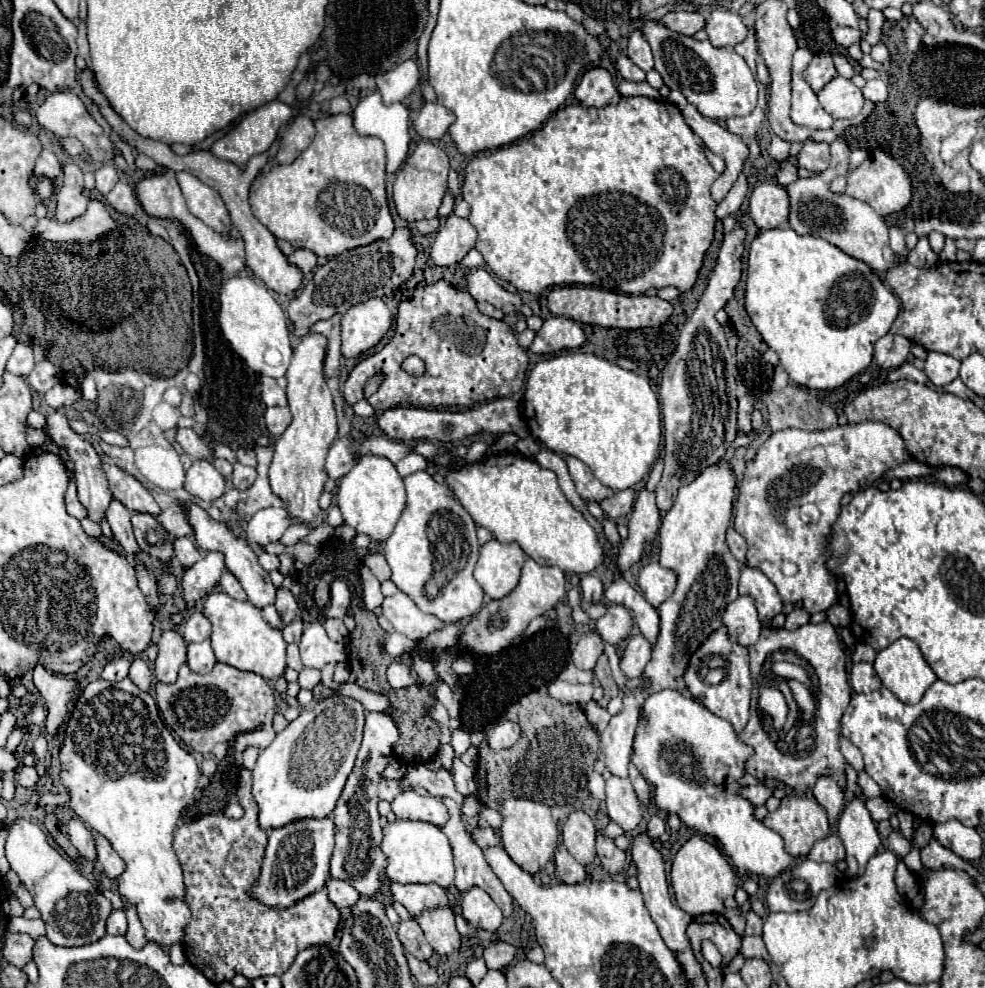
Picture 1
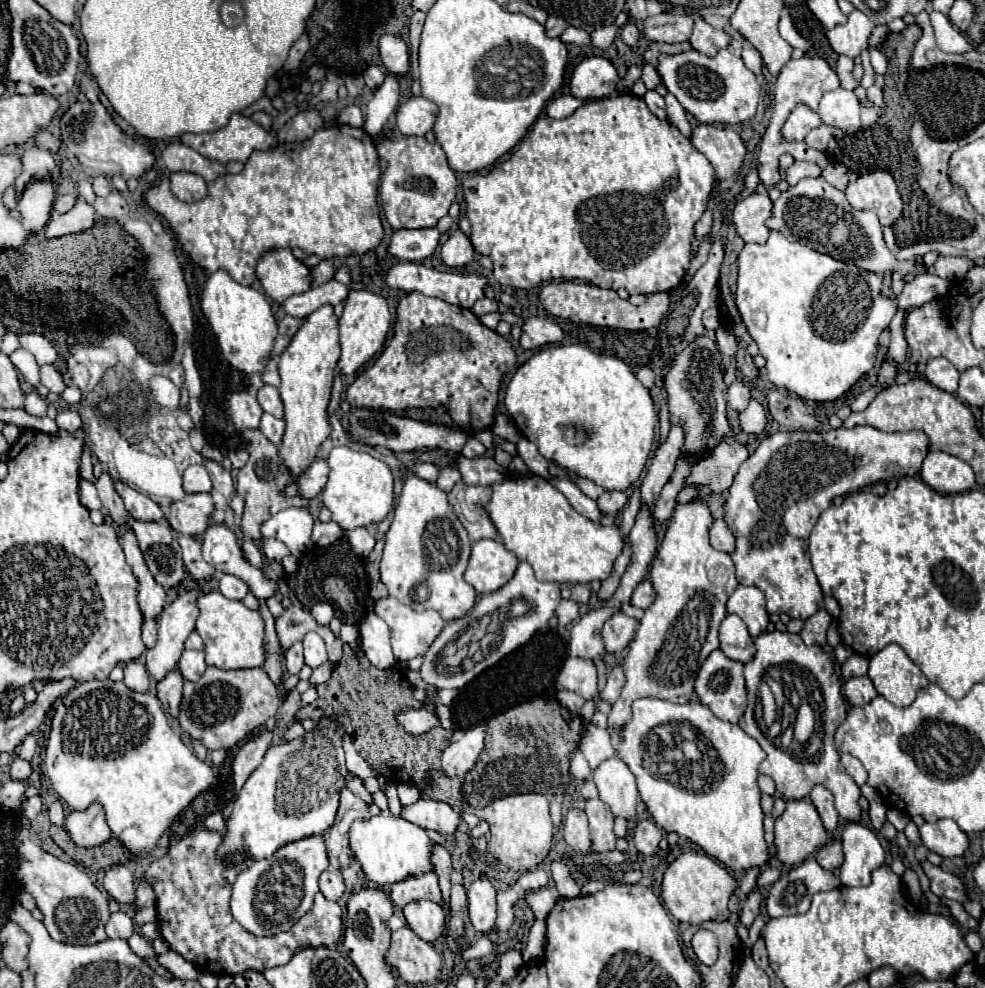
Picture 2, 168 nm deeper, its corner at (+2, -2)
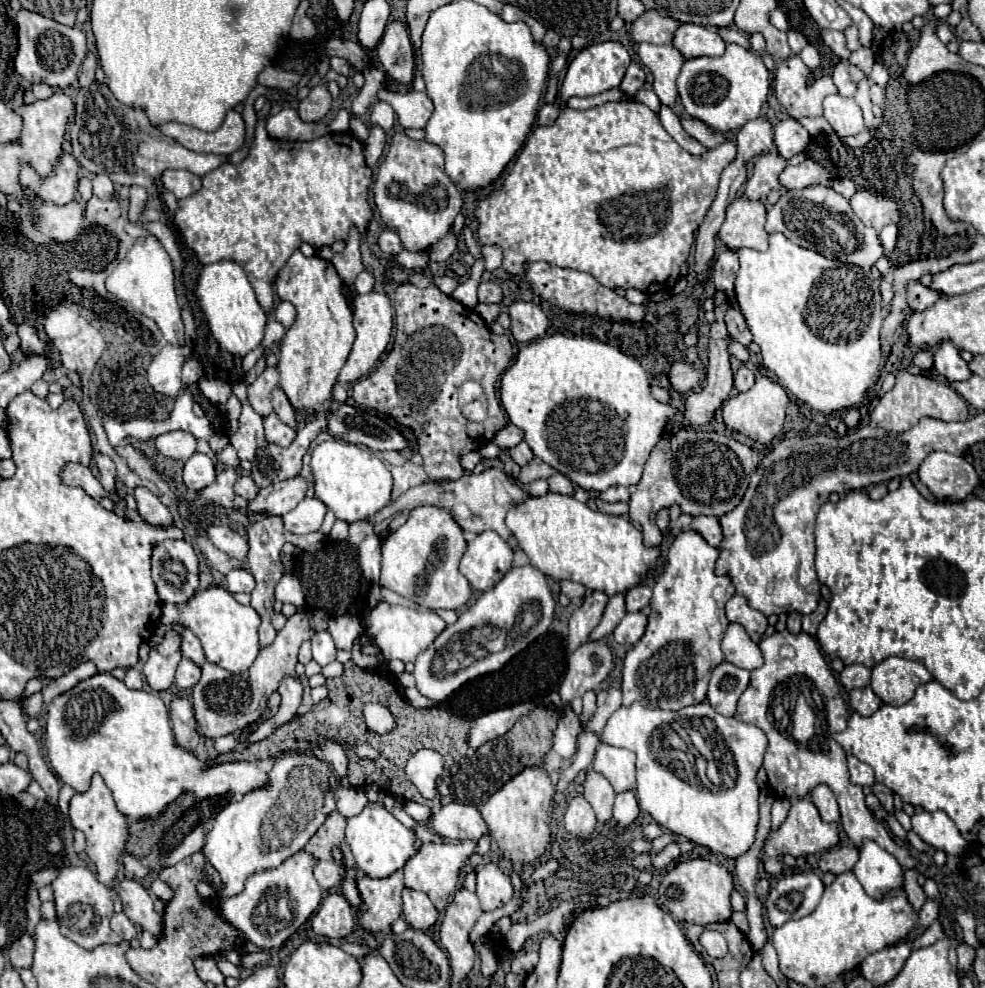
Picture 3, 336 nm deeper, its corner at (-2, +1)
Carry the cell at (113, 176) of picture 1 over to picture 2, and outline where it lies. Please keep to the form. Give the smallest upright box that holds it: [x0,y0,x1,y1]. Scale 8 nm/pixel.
[92,177,112,197]

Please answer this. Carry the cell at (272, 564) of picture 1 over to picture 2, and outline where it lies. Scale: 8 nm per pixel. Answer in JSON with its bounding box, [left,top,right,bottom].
[240,539,262,567]

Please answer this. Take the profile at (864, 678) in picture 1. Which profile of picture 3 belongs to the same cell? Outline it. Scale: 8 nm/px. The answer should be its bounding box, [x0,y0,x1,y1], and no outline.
[850,686,882,716]

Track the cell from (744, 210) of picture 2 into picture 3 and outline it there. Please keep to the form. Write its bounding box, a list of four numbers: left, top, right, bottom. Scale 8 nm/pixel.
[718,196,768,250]

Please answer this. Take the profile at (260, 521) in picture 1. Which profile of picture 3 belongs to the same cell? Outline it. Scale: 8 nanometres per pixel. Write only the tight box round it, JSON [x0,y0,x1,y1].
[284,496,326,534]

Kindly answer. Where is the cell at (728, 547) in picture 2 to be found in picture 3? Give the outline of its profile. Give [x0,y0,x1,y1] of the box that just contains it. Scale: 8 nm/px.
[690,516,722,546]

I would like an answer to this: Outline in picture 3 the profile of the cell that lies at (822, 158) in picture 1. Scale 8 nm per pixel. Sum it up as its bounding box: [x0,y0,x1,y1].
[780,158,832,190]

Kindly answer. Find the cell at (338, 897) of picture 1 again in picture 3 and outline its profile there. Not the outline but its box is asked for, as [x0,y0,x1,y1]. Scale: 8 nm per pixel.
[314,862,342,892]

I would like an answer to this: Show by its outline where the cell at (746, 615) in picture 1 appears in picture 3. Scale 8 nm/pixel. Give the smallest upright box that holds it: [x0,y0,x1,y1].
[722,622,762,670]

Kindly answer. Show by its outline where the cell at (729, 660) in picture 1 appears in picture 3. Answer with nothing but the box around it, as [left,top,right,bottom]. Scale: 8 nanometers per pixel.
[708,662,750,716]

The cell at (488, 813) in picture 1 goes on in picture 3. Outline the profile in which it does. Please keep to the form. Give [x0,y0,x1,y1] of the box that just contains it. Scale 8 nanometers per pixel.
[404,842,478,912]

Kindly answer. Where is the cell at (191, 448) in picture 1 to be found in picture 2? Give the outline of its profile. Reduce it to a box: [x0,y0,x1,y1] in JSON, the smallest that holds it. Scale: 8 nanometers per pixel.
[206,461,234,499]

